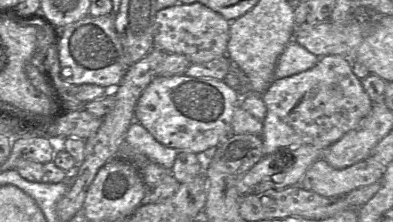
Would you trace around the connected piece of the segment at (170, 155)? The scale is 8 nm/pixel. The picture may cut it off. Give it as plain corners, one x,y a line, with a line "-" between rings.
133,121
126,133
125,141
151,161
171,170
178,150
158,142
138,121

